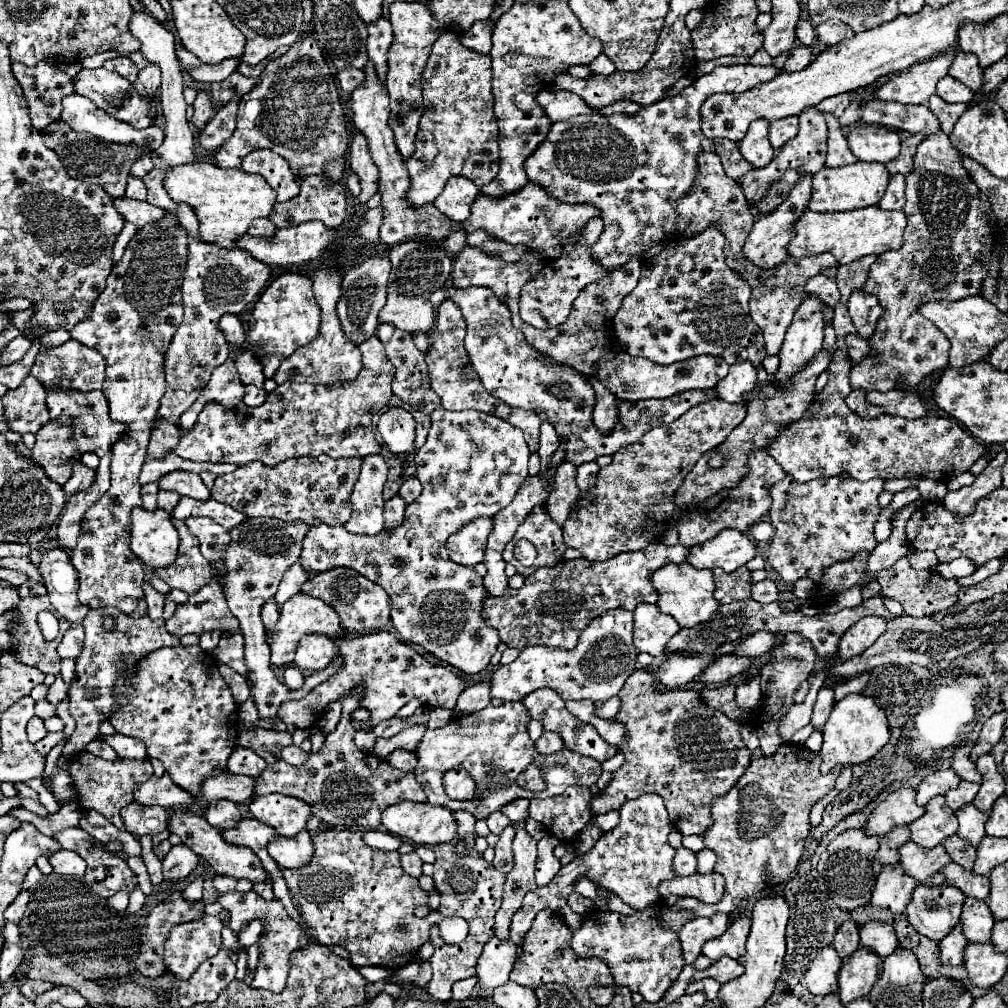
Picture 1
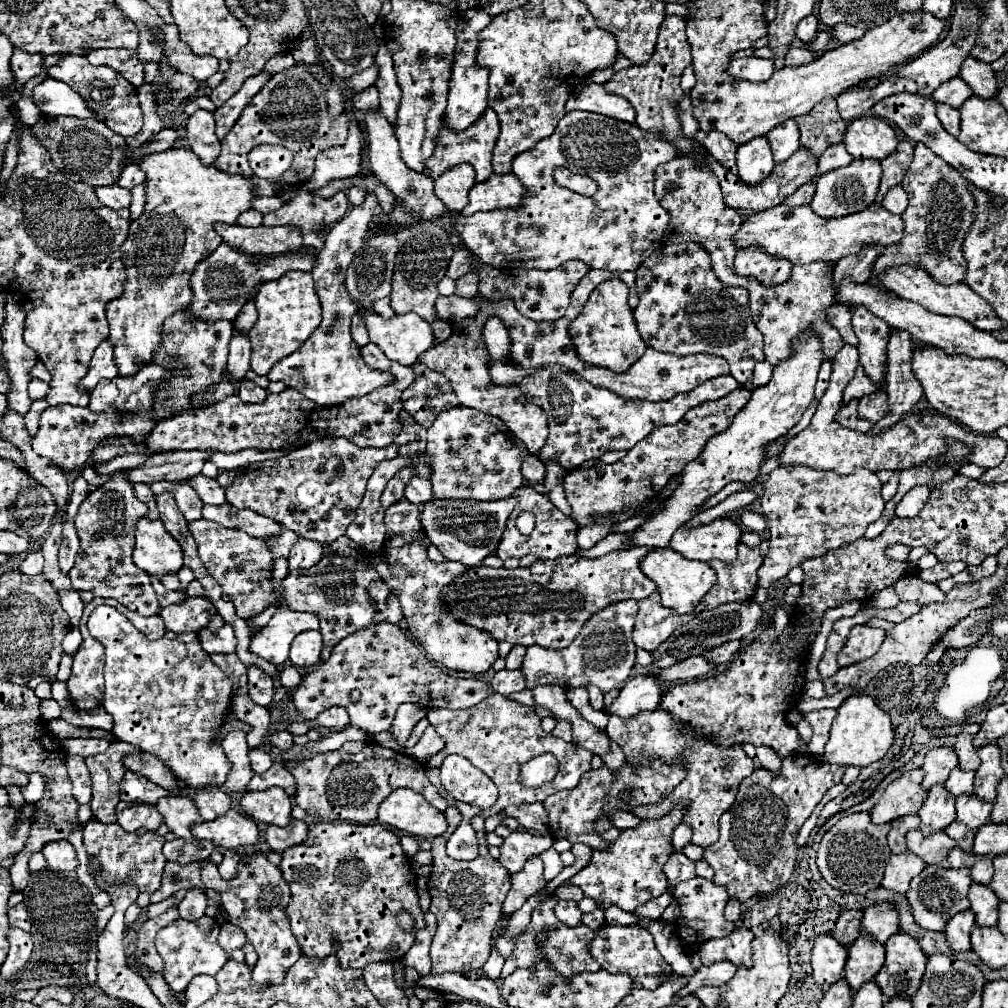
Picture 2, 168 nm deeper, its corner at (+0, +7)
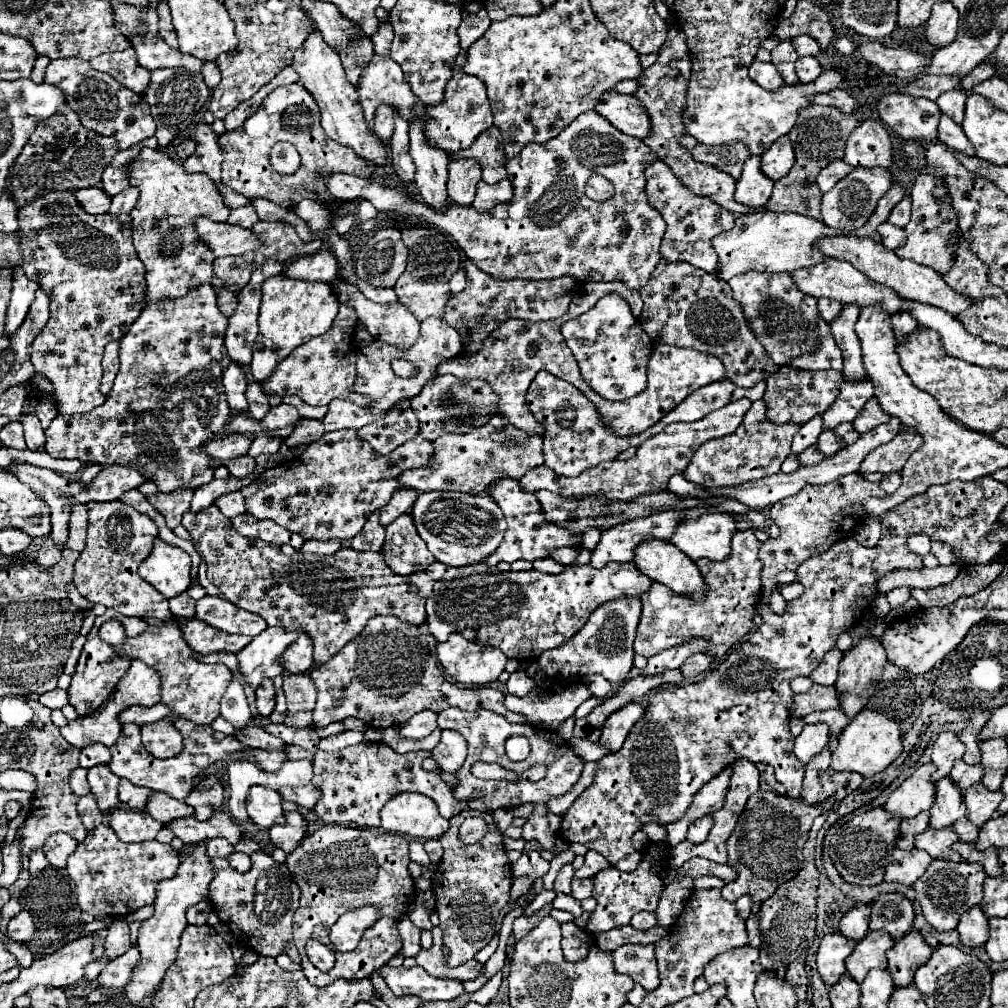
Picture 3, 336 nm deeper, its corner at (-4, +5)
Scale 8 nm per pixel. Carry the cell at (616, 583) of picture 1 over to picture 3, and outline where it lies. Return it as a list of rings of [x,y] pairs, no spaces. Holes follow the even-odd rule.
[[[479,562],[461,568],[447,568],[443,578],[433,584],[433,592],[431,596],[427,596],[427,626],[437,642],[445,642],[449,634],[461,634],[463,638],[481,646],[495,646],[503,650],[507,658],[515,658],[519,662],[535,662],[541,652],[557,648],[571,636],[575,636],[587,622],[589,614],[603,602],[623,596],[641,596],[643,592],[649,592],[649,588],[651,580],[643,578],[633,562],[607,564],[601,570],[595,570],[591,566],[565,566],[565,570],[557,576],[537,570],[499,572],[485,562]]]

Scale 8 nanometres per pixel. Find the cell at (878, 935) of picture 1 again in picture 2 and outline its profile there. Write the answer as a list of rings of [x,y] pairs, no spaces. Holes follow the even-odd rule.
[[[881,902],[865,908],[861,920],[861,934],[869,934],[877,942],[885,944],[895,932],[899,932],[899,914],[891,904]]]

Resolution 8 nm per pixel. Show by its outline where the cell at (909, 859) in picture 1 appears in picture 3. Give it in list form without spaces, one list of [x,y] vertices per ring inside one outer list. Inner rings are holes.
[[[927,828],[925,832],[915,836],[915,848],[929,852],[933,858],[943,858],[943,860],[953,860],[959,862],[961,856],[951,850],[951,844],[957,842],[959,836],[953,832],[953,828],[943,828],[943,830],[933,830]]]

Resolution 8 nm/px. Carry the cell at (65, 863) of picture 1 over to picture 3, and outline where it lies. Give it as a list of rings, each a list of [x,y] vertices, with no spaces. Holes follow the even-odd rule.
[[[57,832],[49,836],[49,840],[45,840],[43,844],[43,852],[49,864],[55,868],[65,868],[65,862],[75,852],[75,848],[77,848],[77,840],[65,832]]]

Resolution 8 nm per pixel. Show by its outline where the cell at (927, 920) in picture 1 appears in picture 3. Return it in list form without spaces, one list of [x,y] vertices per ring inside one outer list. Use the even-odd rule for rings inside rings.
[[[933,860],[925,874],[913,884],[917,892],[917,900],[921,904],[923,916],[927,922],[943,932],[943,930],[953,930],[959,924],[959,918],[963,912],[969,908],[981,904],[983,898],[983,880],[985,880],[985,870],[981,864],[971,864],[971,862],[949,862],[949,860]]]

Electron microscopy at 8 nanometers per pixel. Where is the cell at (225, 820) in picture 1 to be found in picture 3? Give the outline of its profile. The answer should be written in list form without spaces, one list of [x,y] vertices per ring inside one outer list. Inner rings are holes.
[[[207,776],[191,790],[191,794],[185,798],[185,804],[193,806],[195,810],[193,816],[197,820],[207,820],[215,810],[221,808],[223,794],[225,794],[225,788],[219,782],[219,778]]]

